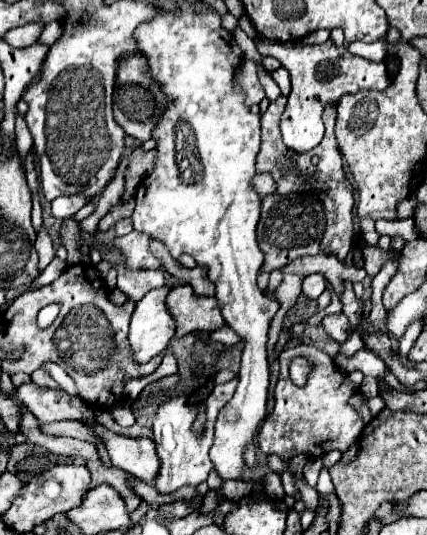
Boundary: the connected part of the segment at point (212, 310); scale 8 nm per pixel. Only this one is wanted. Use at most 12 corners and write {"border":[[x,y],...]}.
{"border":[[174,287],[166,303],[176,337],[226,325],[216,297]]}

